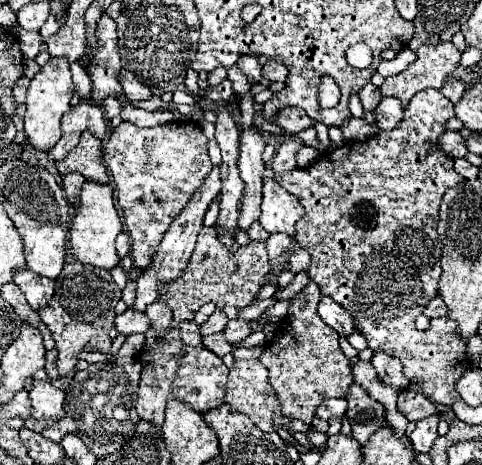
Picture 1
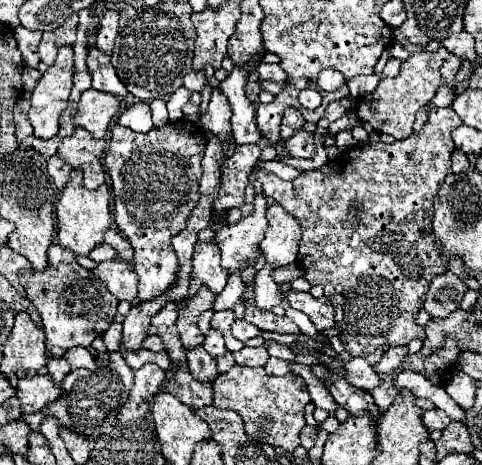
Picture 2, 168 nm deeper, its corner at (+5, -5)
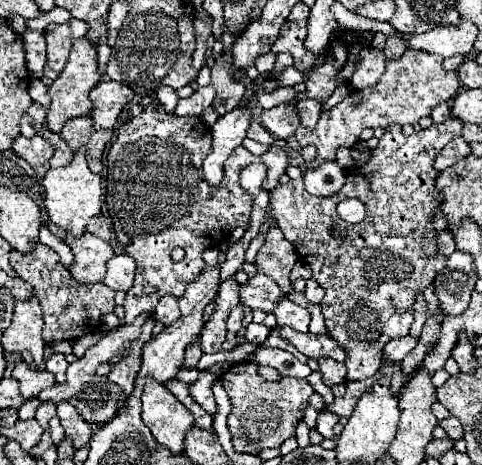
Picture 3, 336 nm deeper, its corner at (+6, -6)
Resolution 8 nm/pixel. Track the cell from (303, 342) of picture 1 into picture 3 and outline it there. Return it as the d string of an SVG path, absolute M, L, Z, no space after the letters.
M308 279L308 281L306 281L306 291L304 291L304 295L306 295L308 303L318 305L318 303L322 301L322 297L324 297L324 291L322 291L322 287L318 287L318 283L316 283L314 279Z

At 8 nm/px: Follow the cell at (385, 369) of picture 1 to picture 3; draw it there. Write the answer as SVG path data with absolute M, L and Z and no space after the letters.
M406 335L402 339L390 339L390 343L386 343L386 347L384 347L384 359L390 363L402 361L414 349L416 343L418 343L418 339L410 337L410 335Z

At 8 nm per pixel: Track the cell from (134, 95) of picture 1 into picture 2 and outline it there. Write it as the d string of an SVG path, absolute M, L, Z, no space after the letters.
M87 32L87 44L89 44L89 54L87 54L87 70L91 74L93 80L93 88L107 92L107 94L115 94L115 96L127 96L129 92L125 90L123 82L119 80L119 76L115 74L115 68L111 64L111 56L103 54L97 46L95 46L95 34Z

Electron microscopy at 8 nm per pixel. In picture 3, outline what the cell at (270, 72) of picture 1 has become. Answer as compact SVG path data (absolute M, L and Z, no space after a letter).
M270 51L270 53L266 53L266 55L262 55L262 59L258 59L258 63L256 63L256 69L260 71L260 73L270 73L270 71L274 71L274 59L276 59L276 55Z

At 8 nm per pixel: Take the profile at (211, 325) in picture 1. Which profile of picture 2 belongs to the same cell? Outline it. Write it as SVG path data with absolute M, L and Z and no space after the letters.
M233 310L215 312L215 316L213 316L213 320L211 320L211 328L225 332L225 330L229 330L229 328L231 328L231 324L233 324L233 322L235 322L235 312L233 312Z

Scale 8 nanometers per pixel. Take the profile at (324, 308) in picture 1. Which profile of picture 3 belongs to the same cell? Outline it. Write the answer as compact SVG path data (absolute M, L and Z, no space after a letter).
M256 273L248 279L246 285L242 285L242 305L248 305L252 309L262 309L266 313L272 313L278 303L286 297L282 289L266 275Z

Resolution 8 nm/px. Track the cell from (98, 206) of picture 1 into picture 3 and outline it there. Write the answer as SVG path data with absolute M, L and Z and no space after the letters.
M78 151L70 165L60 167L60 169L50 169L44 177L44 187L46 187L46 211L50 215L50 221L56 227L64 229L66 233L74 237L82 237L86 233L86 223L92 217L96 217L102 209L100 175L88 169L84 151Z

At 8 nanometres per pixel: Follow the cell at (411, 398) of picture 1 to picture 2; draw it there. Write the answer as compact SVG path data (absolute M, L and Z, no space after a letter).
M427 410L425 414L423 414L423 422L425 422L425 426L429 428L429 430L443 430L443 428L447 428L453 420L443 412L443 410Z

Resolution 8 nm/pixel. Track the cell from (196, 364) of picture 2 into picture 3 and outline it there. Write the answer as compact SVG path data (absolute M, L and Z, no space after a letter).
M200 371L198 379L194 383L190 383L190 395L208 411L212 411L212 415L216 413L216 401L212 395L212 385L218 379L216 373L212 371Z

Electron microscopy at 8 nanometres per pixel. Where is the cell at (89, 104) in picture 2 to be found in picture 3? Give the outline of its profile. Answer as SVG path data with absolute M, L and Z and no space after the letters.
M100 81L98 87L90 91L92 111L90 117L94 121L94 129L114 129L116 119L124 105L132 101L134 91L118 81Z

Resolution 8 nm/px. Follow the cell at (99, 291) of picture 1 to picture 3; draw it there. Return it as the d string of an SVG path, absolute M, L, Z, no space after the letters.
M38 243L30 255L22 255L18 251L10 253L10 263L14 271L18 273L20 279L32 285L34 295L38 297L42 311L44 311L44 341L54 343L54 341L74 341L82 335L86 335L94 325L102 323L102 317L106 313L114 311L114 291L110 291L102 283L94 285L82 285L72 279L70 271L62 267L58 253L48 247Z

